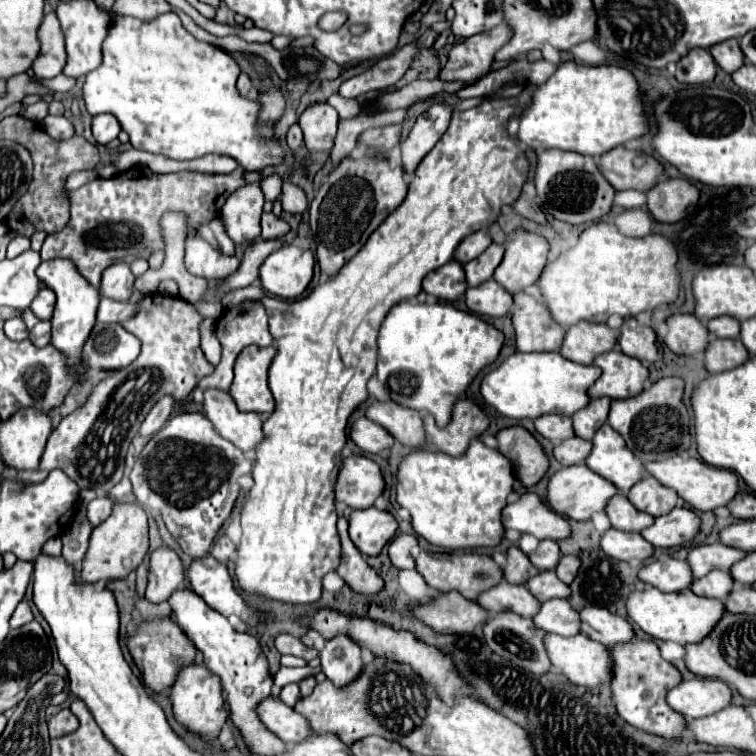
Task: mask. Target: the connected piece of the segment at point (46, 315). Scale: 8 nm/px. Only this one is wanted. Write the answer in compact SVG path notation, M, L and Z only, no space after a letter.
M42 288L40 294L36 296L36 300L30 304L30 310L40 318L40 320L50 320L52 312L54 312L54 304L56 304L56 296L50 288Z

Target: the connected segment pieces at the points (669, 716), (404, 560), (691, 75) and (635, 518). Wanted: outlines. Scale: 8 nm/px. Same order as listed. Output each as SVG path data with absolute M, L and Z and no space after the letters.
M646 640L620 644L616 650L612 650L612 658L614 658L612 694L620 716L634 728L640 728L648 734L662 738L682 738L686 732L686 718L680 712L674 712L666 702L668 690L682 682L682 674L660 656L658 646Z
M400 534L390 542L388 554L390 560L396 568L414 568L414 558L412 558L412 548L418 546L416 536L408 536L408 534Z
M692 48L678 62L676 80L682 84L708 84L716 76L716 62L704 48Z
M616 494L608 502L606 514L608 514L612 526L616 530L624 530L624 532L642 532L644 528L648 528L654 522L654 518L650 514L636 510L634 504L624 494Z

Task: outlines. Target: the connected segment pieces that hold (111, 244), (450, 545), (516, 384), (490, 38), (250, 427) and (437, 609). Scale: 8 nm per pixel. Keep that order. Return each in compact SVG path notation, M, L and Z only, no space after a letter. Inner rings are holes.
M242 168L230 174L198 174L198 172L174 172L154 174L152 170L126 170L112 178L98 178L74 192L68 192L70 222L64 230L46 236L40 250L42 260L70 258L80 274L92 284L100 286L102 272L120 262L150 258L154 250L164 250L164 238L160 218L166 212L182 212L186 216L188 230L198 230L200 224L216 220L226 198L242 188Z
M472 440L468 452L460 458L420 448L400 464L396 500L410 512L414 532L434 546L446 550L494 548L504 536L500 516L514 488L514 480L512 462L480 440Z
M516 352L508 356L504 364L484 376L480 392L484 400L494 406L502 416L508 418L540 418L544 414L572 416L574 412L588 406L588 388L600 378L602 370L598 366L582 366L560 352Z
M500 24L488 32L474 34L464 42L456 44L450 54L446 66L440 70L442 80L464 80L474 82L490 70L496 50L500 50L512 38L512 28L508 24Z
M206 390L204 414L224 438L228 438L232 444L236 444L244 452L256 450L256 446L264 440L260 414L238 410L228 392Z
M448 592L436 598L432 604L416 606L414 616L434 628L434 632L472 632L488 620L488 610L478 602L472 602L458 592Z

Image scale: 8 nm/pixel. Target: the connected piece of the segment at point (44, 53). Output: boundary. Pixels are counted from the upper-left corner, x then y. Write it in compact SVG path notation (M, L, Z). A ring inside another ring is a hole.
M50 12L44 16L38 36L42 42L42 50L40 50L40 56L32 64L32 70L38 78L54 78L66 66L64 34L62 34L60 22L56 18L56 12Z

